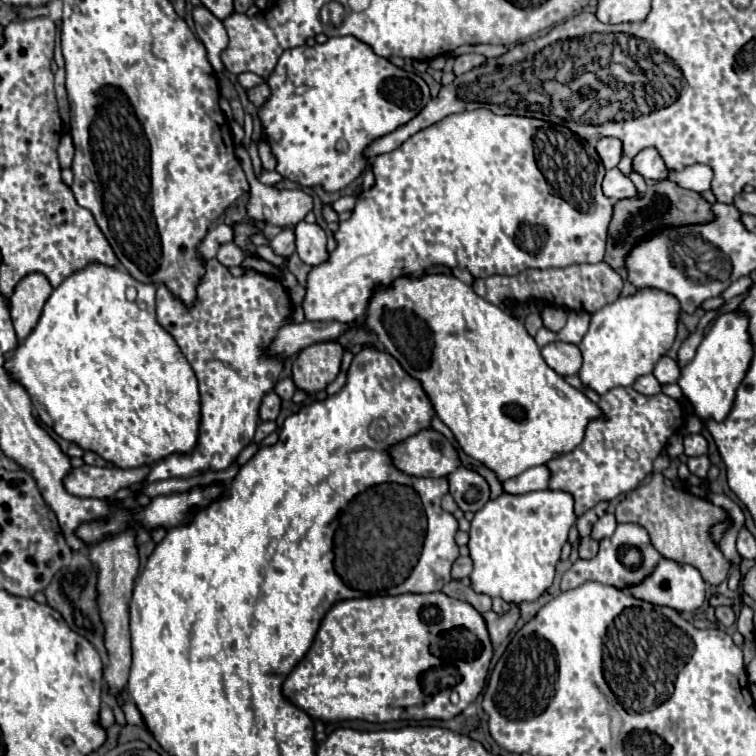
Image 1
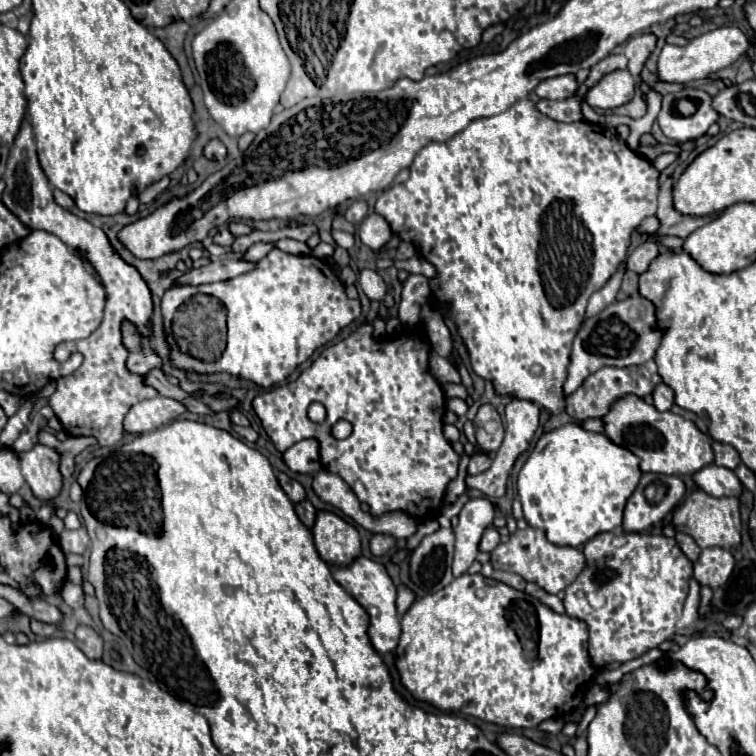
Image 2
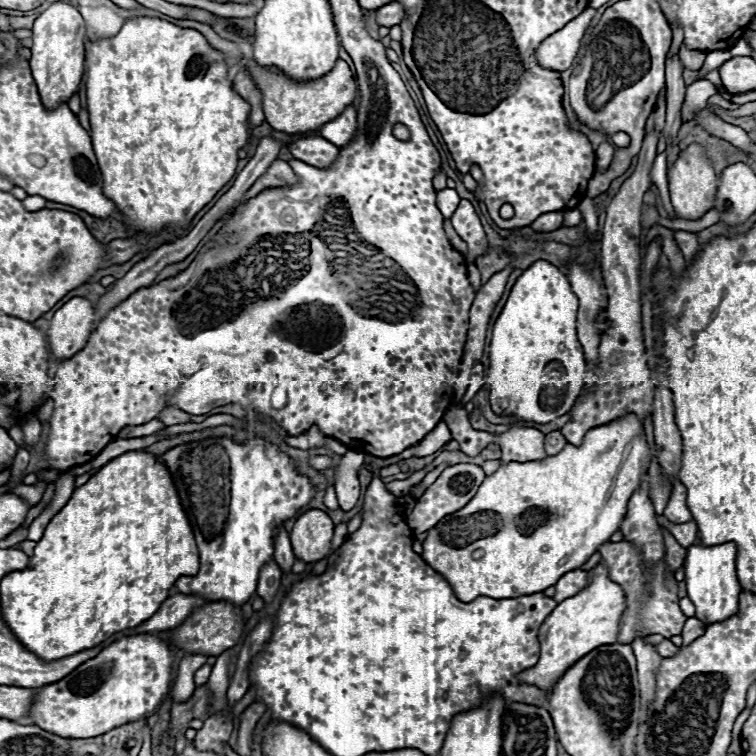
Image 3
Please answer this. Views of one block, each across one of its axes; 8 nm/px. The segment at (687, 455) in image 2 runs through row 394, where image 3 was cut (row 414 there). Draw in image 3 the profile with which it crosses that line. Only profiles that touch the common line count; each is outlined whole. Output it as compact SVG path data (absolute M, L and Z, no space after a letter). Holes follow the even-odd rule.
M626 414L592 428L580 446L566 444L558 454L544 460L500 464L494 474L484 478L476 496L464 508L448 514L436 528L428 530L422 558L450 582L462 602L470 602L476 596L502 600L544 592L566 572L582 568L620 530L628 500L640 490L642 476L652 460L658 460L658 448L648 444L642 420L636 414ZM442 526L448 532L448 540L442 540Z

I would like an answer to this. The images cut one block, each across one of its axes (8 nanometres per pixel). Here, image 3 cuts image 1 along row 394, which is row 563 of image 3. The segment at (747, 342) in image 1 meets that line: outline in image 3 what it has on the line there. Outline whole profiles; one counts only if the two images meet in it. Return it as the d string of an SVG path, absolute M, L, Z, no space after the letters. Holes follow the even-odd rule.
M726 542L718 546L690 546L684 562L684 572L688 598L696 606L698 620L704 624L714 624L738 614L738 598L742 588L736 578L736 544Z

